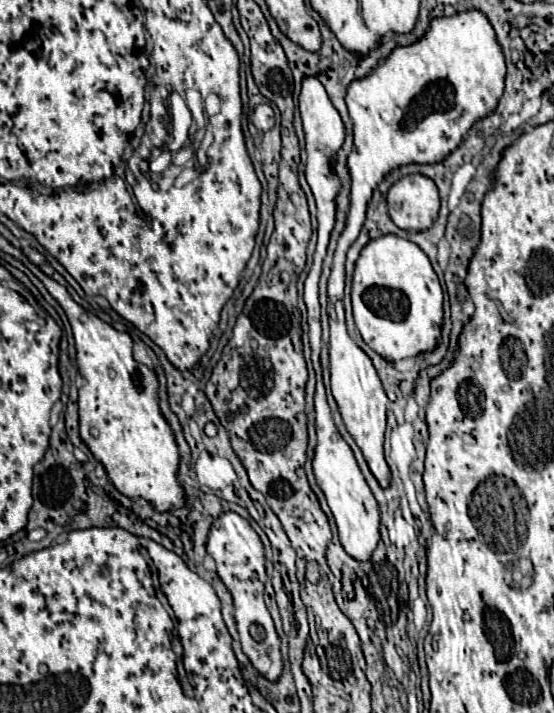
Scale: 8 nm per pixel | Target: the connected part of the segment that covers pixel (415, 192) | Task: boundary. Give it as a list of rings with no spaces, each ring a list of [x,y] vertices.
[[[406,175],[388,191],[392,221],[404,231],[426,231],[438,217],[440,197],[432,179]]]

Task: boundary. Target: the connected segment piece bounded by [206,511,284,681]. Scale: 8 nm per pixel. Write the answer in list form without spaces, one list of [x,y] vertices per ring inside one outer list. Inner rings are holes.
[[[228,511],[222,517],[218,517],[216,523],[212,525],[206,549],[216,561],[218,577],[224,581],[224,585],[232,593],[234,617],[238,623],[242,651],[248,655],[254,669],[264,679],[278,681],[278,675],[282,675],[284,665],[282,665],[282,655],[280,655],[280,637],[276,635],[274,621],[262,599],[264,581],[266,581],[266,571],[264,571],[266,557],[264,557],[264,547],[262,547],[258,533],[252,529],[252,525],[246,519]]]

